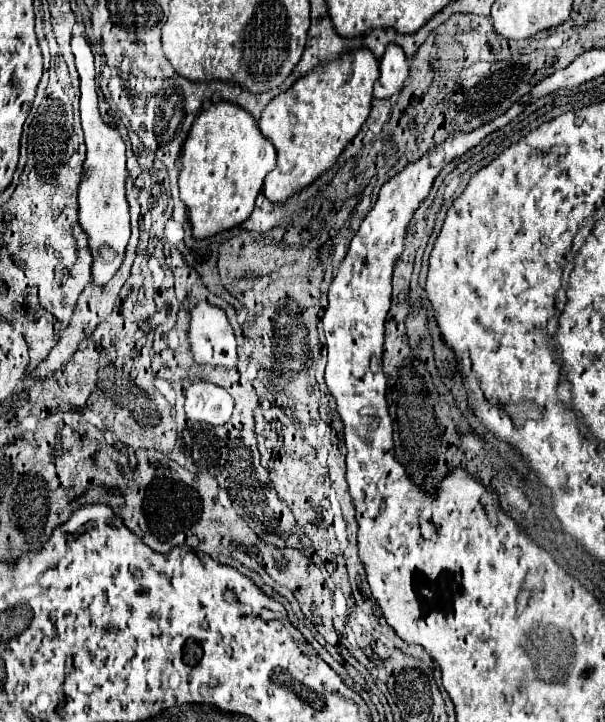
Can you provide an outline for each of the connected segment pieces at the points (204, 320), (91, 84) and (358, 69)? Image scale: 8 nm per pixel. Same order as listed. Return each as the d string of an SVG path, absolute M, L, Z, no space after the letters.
M198 303L190 319L192 357L202 363L232 367L238 361L236 339L224 311L210 303Z
M72 33L72 53L76 57L76 69L80 73L80 115L82 129L86 139L86 161L84 175L78 191L80 203L80 225L88 235L88 245L92 251L108 249L110 257L102 263L102 279L94 279L104 285L122 265L124 247L130 239L130 217L128 217L128 201L126 201L126 157L124 157L124 141L120 133L108 127L98 111L98 93L96 93L96 71L94 71L94 55L82 33Z
M360 49L330 61L330 65L322 65L322 69L314 69L314 73L298 79L286 93L280 93L266 105L258 127L278 151L278 165L264 181L264 195L270 203L286 203L334 167L344 147L368 119L374 81L378 77L378 59L370 49Z

